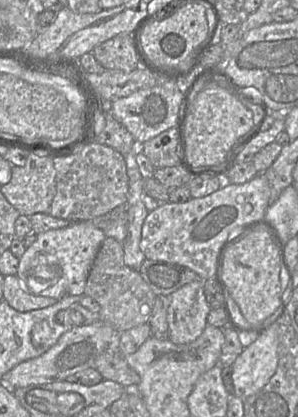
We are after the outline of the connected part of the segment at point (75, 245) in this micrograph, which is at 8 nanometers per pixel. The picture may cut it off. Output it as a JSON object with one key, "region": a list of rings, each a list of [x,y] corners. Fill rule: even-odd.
{"region":[[[91,220],[77,221],[65,228],[37,234],[35,242],[19,259],[16,276],[24,291],[35,296],[62,299],[82,296],[95,257],[106,238]]]}

